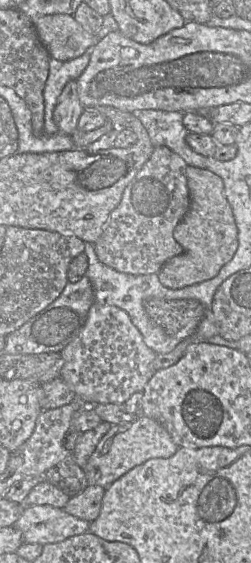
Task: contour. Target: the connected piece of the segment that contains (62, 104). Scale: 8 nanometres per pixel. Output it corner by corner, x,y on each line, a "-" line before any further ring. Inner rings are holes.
69,81
64,86
53,112
58,133
71,136
78,130
78,120
84,109
78,98
77,81

